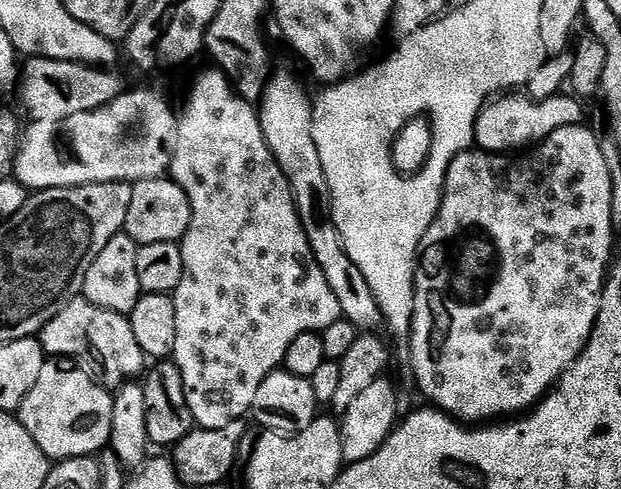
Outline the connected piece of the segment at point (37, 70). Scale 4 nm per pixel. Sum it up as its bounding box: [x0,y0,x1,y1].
[17,57,121,122]

